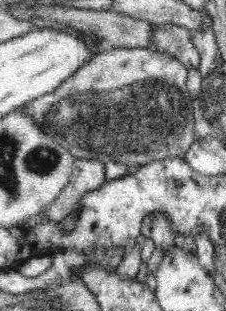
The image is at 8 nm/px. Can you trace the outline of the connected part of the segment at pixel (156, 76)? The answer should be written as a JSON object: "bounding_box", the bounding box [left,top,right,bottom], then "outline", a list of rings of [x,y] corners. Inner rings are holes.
{"bounding_box":[22,47,196,168],"outline":[[[105,47],[52,93],[28,101],[22,110],[75,159],[99,159],[104,163],[116,162],[128,168],[140,168],[167,157],[185,157],[196,140],[195,118],[189,105],[192,97],[186,89],[188,70],[182,62],[154,47]]]}

